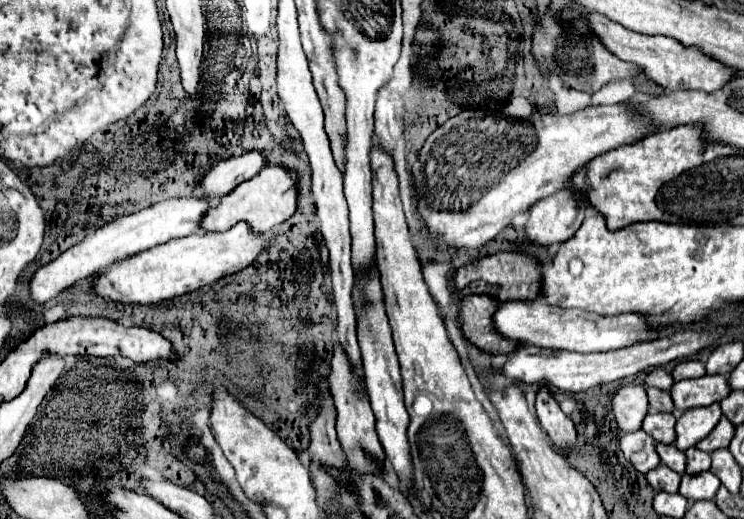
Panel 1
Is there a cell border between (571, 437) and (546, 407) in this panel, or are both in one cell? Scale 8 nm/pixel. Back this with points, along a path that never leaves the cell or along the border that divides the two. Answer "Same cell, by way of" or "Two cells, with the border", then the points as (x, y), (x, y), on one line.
Same cell, by way of (547, 419)

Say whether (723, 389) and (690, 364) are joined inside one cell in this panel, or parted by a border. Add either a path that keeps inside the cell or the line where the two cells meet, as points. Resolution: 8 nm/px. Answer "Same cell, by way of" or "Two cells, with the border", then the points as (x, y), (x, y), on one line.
Two cells, with the border (674, 382), (684, 381), (685, 379), (698, 379), (699, 377), (703, 377), (703, 375), (706, 374)

